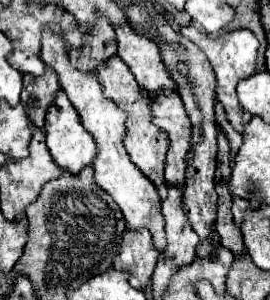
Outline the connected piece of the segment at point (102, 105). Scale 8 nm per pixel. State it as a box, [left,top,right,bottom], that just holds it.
[42,25,166,251]

